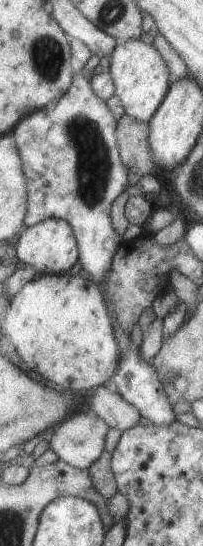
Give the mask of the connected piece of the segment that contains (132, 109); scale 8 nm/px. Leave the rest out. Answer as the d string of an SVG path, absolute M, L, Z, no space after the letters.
M140 38L118 42L110 53L109 73L114 95L120 99L123 112L133 119L148 122L164 98L169 84L169 72L157 48Z

